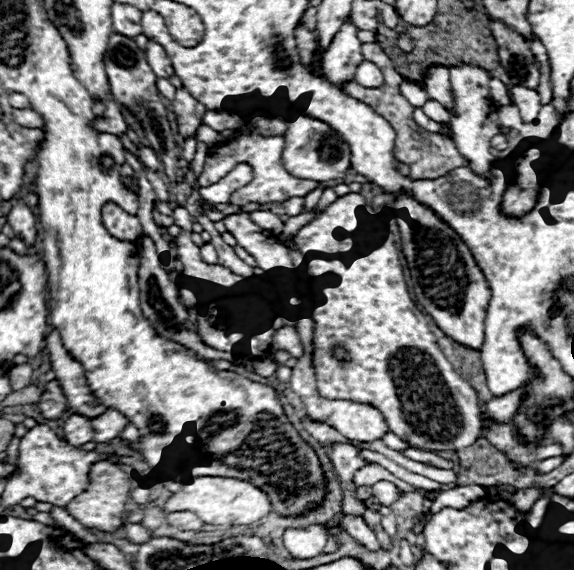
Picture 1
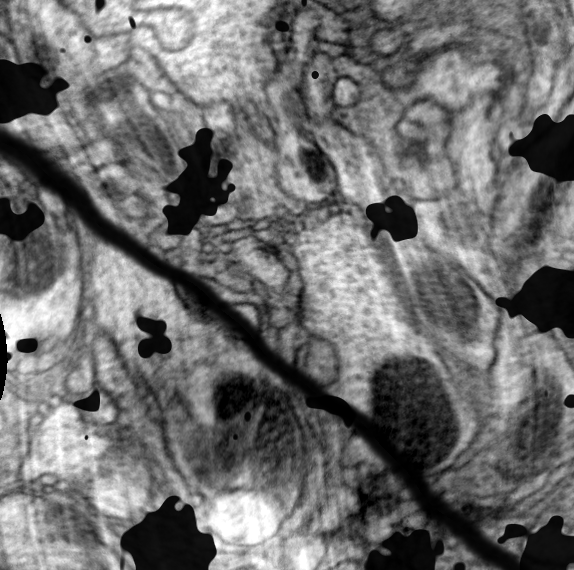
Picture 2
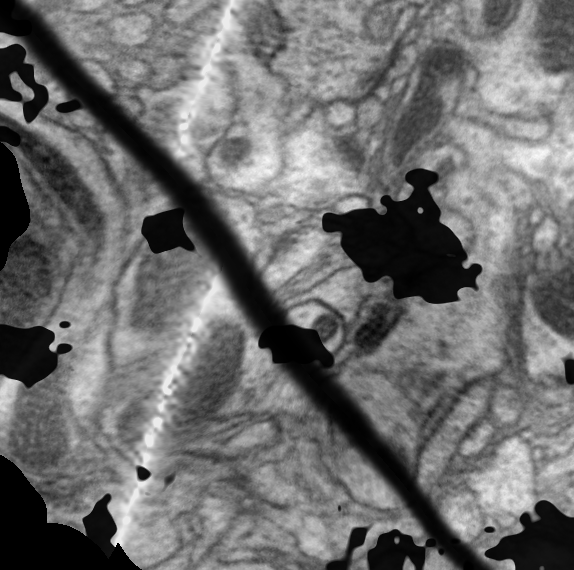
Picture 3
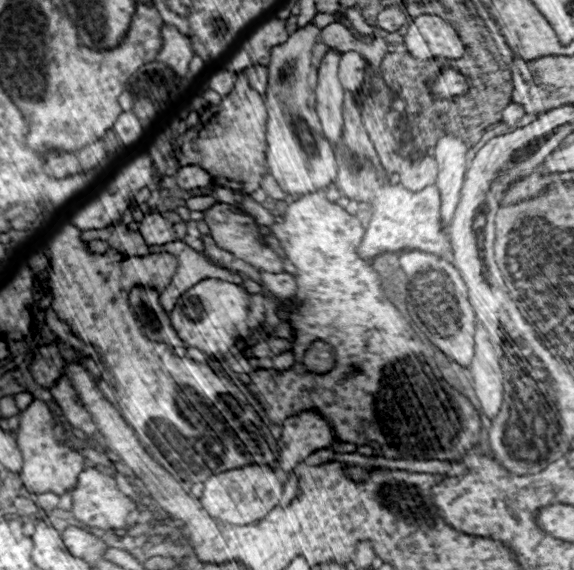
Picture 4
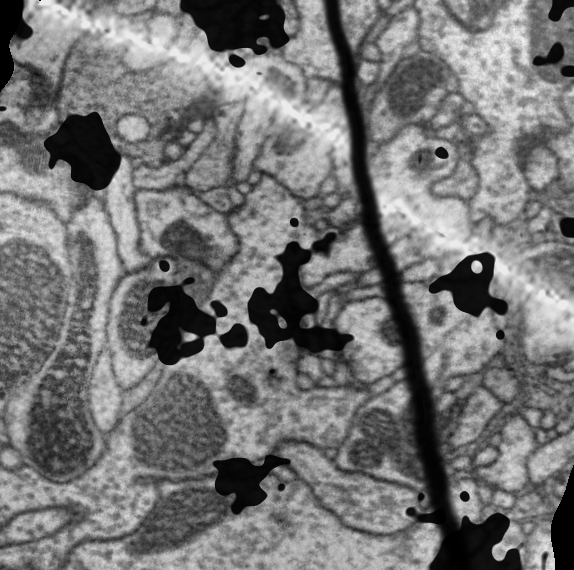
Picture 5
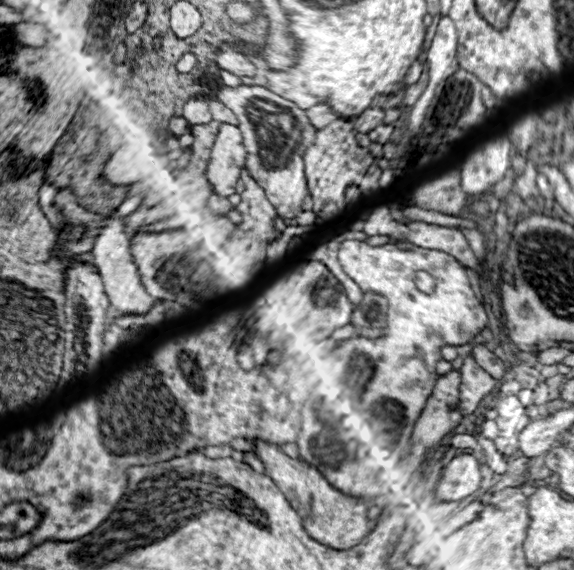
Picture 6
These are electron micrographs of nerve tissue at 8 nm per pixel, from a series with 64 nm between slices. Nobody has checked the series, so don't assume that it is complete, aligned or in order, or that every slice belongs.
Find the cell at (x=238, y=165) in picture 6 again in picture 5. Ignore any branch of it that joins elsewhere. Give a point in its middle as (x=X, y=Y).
(x=255, y=126)

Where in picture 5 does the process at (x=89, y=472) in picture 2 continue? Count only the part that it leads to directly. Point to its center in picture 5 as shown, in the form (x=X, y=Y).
(x=520, y=442)

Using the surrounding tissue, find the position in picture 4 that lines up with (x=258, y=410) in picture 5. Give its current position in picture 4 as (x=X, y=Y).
(x=334, y=389)

